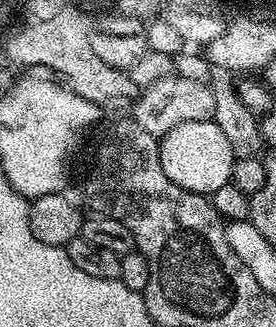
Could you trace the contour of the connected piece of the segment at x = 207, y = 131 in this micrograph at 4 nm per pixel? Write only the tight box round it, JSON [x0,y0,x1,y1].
[159,119,235,194]

